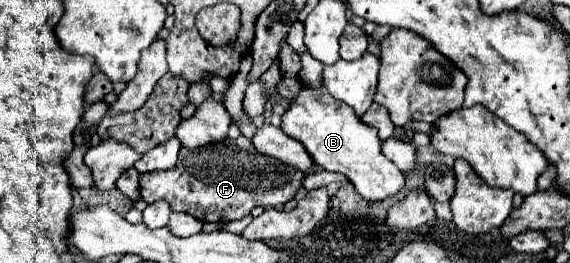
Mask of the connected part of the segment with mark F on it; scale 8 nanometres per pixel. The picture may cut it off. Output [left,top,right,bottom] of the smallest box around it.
[141,138,305,222]

